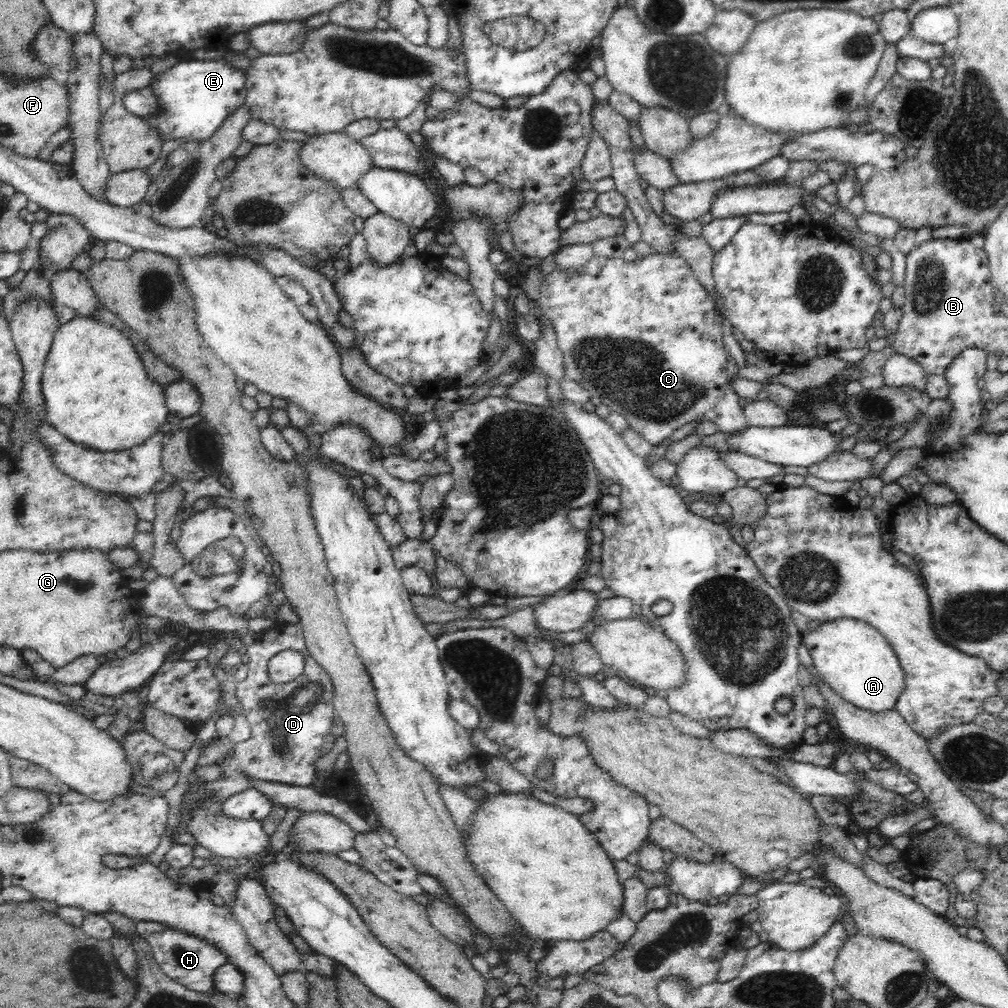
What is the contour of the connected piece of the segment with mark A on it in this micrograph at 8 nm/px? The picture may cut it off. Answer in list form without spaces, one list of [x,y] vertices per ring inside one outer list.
[[[842,618],[824,622],[814,630],[807,630],[802,636],[804,640],[801,640],[801,643],[804,643],[804,647],[810,652],[817,672],[835,694],[862,711],[880,713],[895,709],[905,687],[905,674],[892,645],[888,644],[879,630],[862,621]]]

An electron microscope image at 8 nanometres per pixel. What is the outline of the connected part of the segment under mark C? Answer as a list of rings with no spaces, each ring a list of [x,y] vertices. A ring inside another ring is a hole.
[[[652,252],[651,254],[637,258],[634,261],[625,261],[623,257],[604,258],[601,256],[592,256],[584,268],[578,270],[564,270],[555,267],[550,274],[546,274],[540,283],[540,300],[539,308],[543,315],[553,324],[557,345],[564,353],[564,371],[565,379],[581,383],[591,396],[601,398],[606,406],[612,411],[626,415],[626,420],[633,430],[642,435],[646,441],[652,446],[658,445],[666,437],[672,435],[677,428],[702,418],[718,425],[719,431],[724,434],[736,434],[742,432],[746,426],[749,426],[743,409],[738,403],[738,395],[734,392],[729,382],[729,375],[726,370],[728,362],[728,353],[724,349],[722,341],[722,327],[717,322],[717,309],[715,301],[707,290],[700,284],[694,276],[693,270],[690,268],[687,260],[684,260],[678,254],[672,256],[662,256],[661,254]]]

